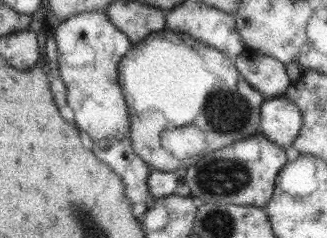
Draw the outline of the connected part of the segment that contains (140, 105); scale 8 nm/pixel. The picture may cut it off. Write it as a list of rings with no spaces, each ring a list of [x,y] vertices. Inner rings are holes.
[[[168,29],[149,33],[145,39],[132,44],[130,51],[119,61],[118,70],[123,97],[129,106],[129,139],[137,156],[145,161],[150,170],[175,172],[181,167],[188,168],[197,163],[199,158],[217,149],[259,134],[261,103],[267,97],[249,85],[235,67],[232,58],[190,35]],[[185,125],[195,125],[202,129],[206,134],[206,146],[203,153],[197,157],[180,160],[163,147],[161,133],[166,128],[173,129]]]

